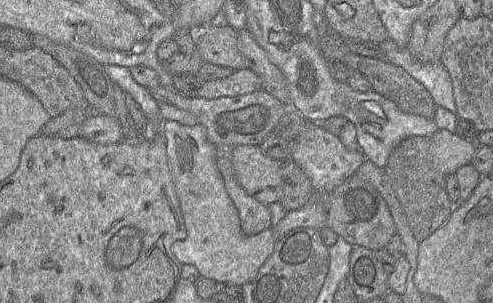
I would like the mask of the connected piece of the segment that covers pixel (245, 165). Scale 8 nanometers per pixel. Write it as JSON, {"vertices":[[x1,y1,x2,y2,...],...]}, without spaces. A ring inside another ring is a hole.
{"vertices":[[240,145,232,150,233,168,239,184,265,205,281,198,283,162,266,156,257,145]]}

